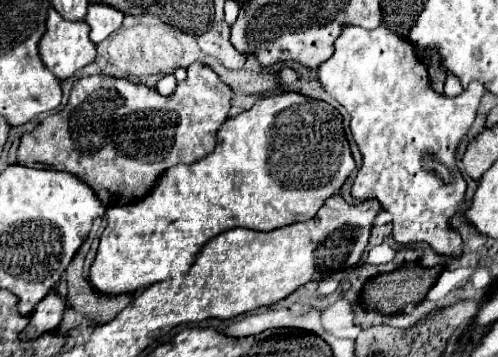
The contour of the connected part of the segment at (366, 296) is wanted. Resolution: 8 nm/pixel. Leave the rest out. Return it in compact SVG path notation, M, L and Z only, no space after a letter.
M406 264L394 272L378 274L366 282L362 300L368 308L374 308L382 314L402 312L406 304L418 304L426 298L442 270L442 266L424 268L420 264Z

